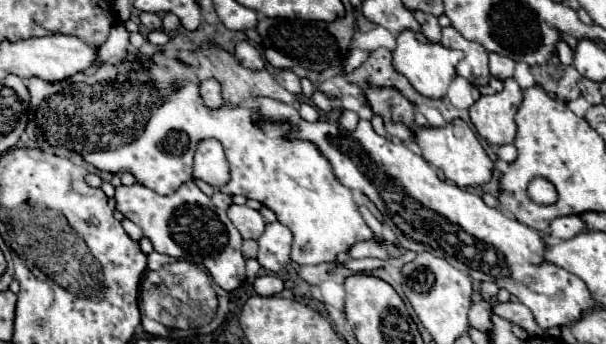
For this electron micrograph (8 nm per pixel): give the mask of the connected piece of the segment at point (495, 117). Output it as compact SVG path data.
M513 78L503 80L503 90L493 96L481 96L471 108L471 122L489 144L503 146L515 140L515 112L523 102L523 90Z

